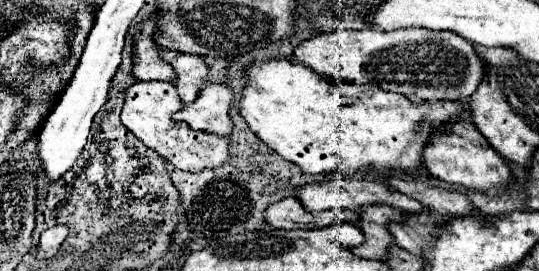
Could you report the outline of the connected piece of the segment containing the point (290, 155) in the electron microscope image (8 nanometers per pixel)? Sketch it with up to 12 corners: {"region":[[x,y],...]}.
{"region":[[290,59],[238,111],[304,173],[414,171],[460,101],[412,103]]}

